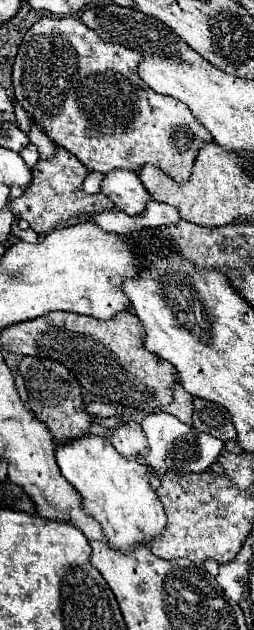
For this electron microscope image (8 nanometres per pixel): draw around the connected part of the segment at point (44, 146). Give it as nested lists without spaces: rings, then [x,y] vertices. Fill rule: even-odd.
[[[35,124],[31,125],[29,138],[34,139],[32,142],[36,145],[41,159],[49,159],[49,157],[53,155],[53,151],[55,151],[53,143],[45,137],[45,133],[43,133],[43,131],[41,131]]]

